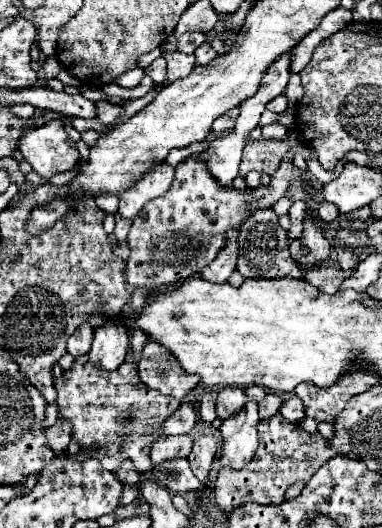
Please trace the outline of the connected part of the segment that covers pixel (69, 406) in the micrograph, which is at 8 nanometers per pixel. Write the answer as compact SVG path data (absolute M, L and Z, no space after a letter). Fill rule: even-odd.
M74 363L70 371L64 373L62 379L54 381L58 397L58 409L60 417L66 417L74 425L74 437L78 439L80 447L94 445L98 447L96 459L102 466L112 472L118 463L126 457L134 461L134 467L142 473L146 473L150 465L150 445L156 441L162 433L160 423L162 417L168 417L178 409L180 399L166 397L160 391L154 391L146 387L140 377L138 369L132 363L122 363L116 371L106 373L104 369L98 369L98 365L90 363ZM122 413L131 413L130 422L120 422L118 417Z

